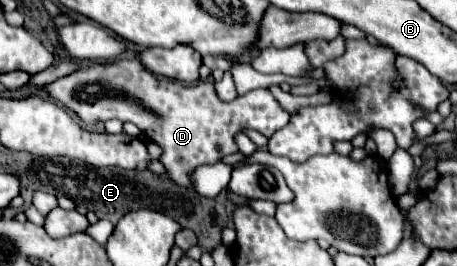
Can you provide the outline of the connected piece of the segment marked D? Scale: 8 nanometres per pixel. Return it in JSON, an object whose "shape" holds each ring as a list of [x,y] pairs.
{"shape":[[[120,59],[92,69],[80,69],[68,77],[48,83],[44,93],[52,101],[58,101],[66,109],[74,111],[86,125],[104,123],[106,115],[108,119],[120,119],[124,123],[134,123],[138,129],[148,129],[146,135],[164,149],[160,161],[166,165],[170,177],[184,187],[190,185],[188,175],[198,165],[218,163],[224,155],[236,153],[238,147],[234,143],[234,135],[242,129],[256,129],[264,137],[272,137],[290,121],[290,115],[268,89],[254,89],[226,103],[218,99],[212,81],[186,85],[160,79],[144,69],[136,59]]]}

